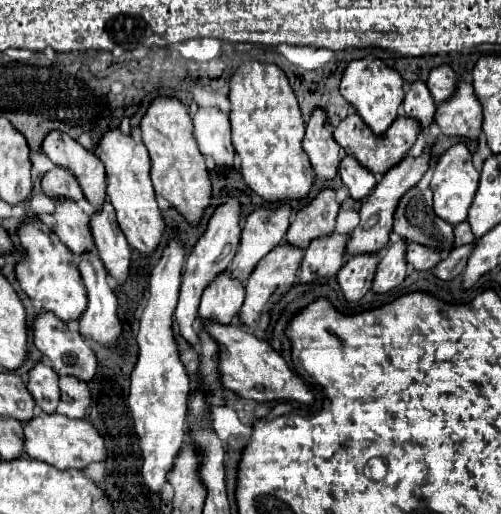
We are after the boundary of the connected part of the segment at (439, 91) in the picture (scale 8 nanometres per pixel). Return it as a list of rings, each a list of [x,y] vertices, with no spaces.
[[[443,64],[443,66],[437,66],[429,72],[427,88],[437,104],[447,100],[455,92],[455,86],[457,86],[457,74],[453,72],[451,66]]]

